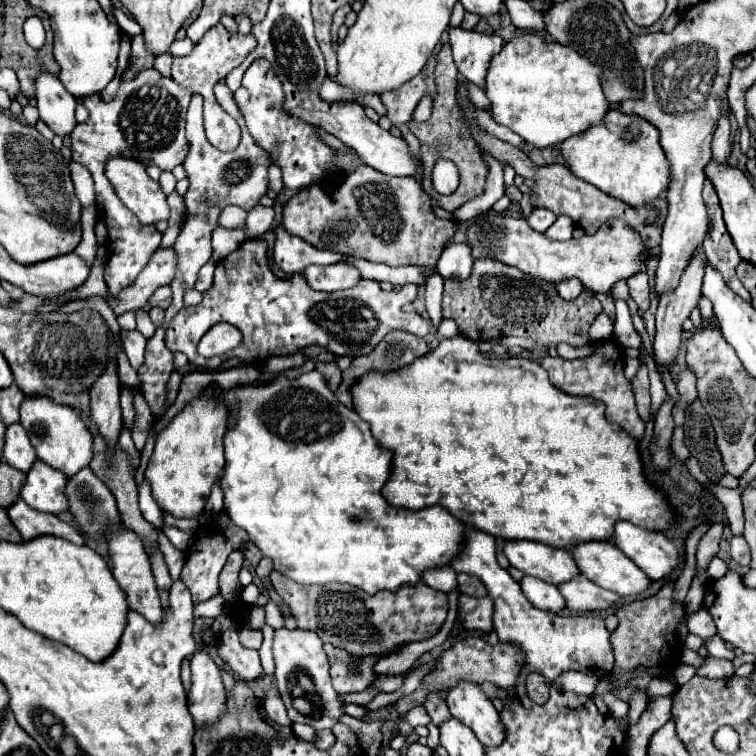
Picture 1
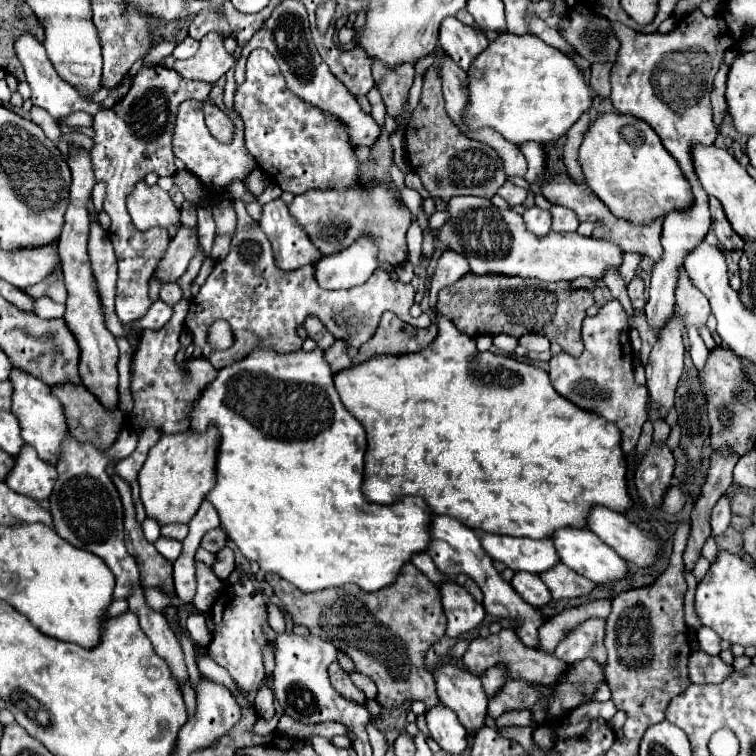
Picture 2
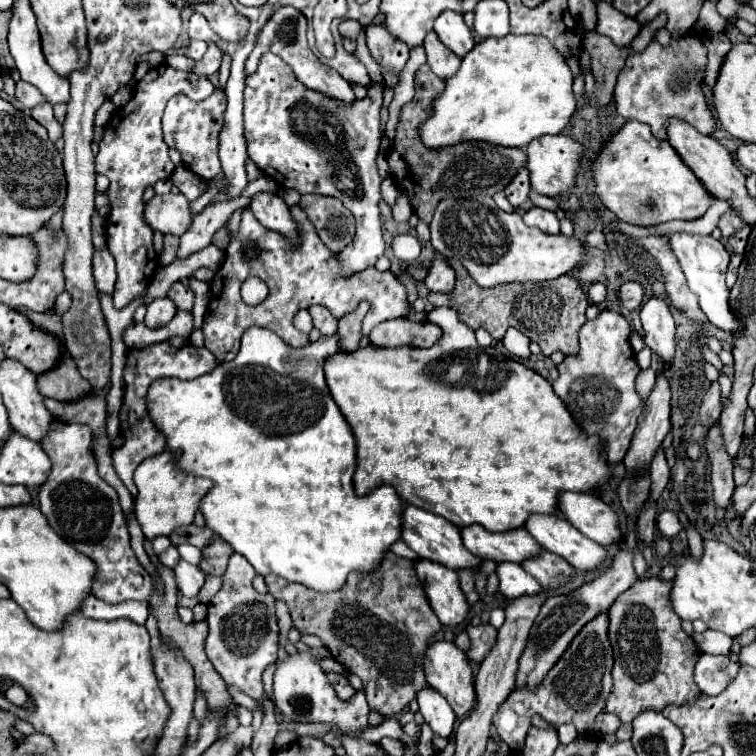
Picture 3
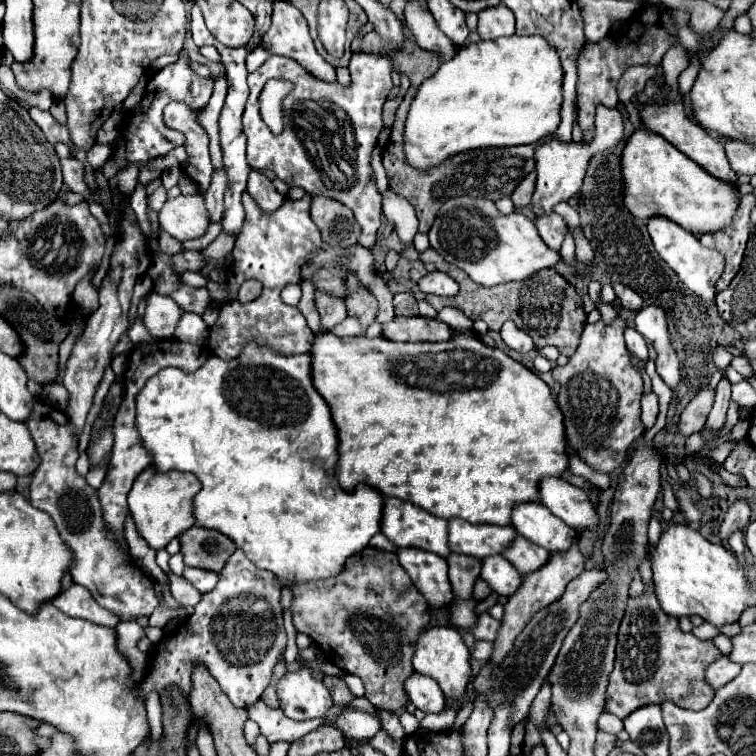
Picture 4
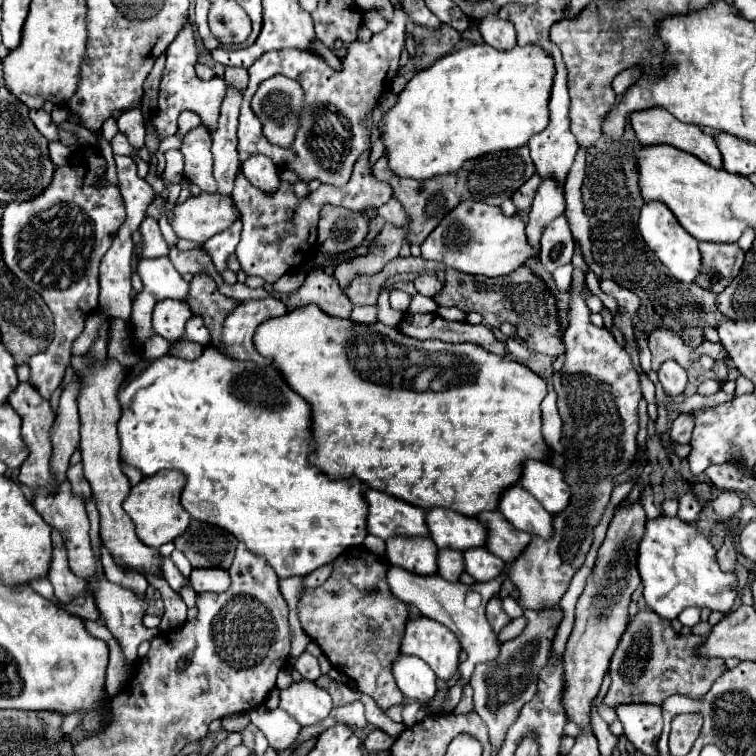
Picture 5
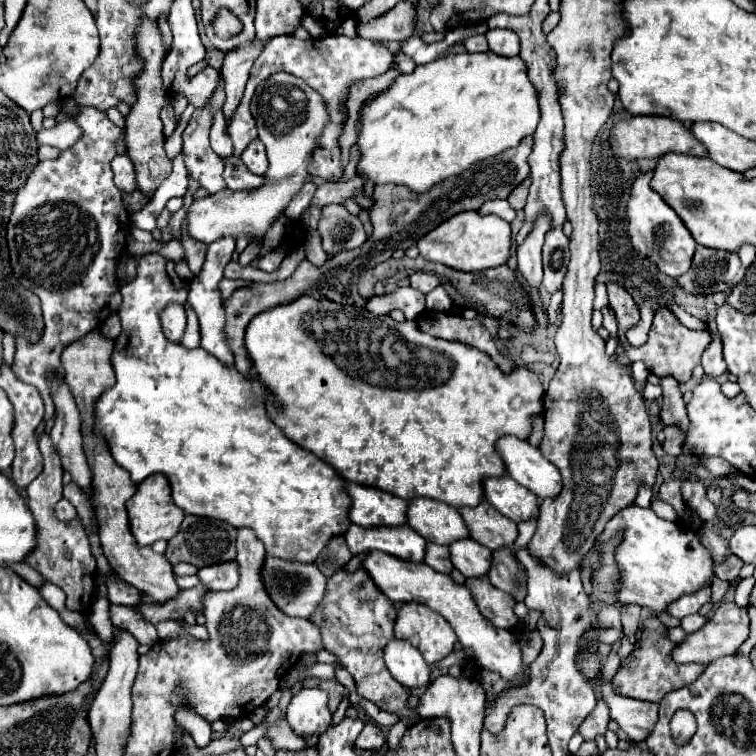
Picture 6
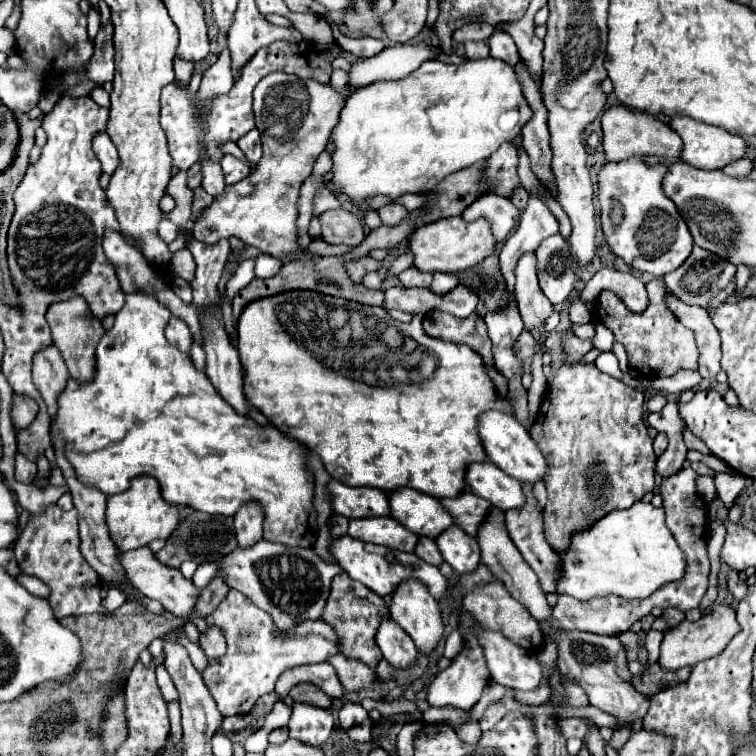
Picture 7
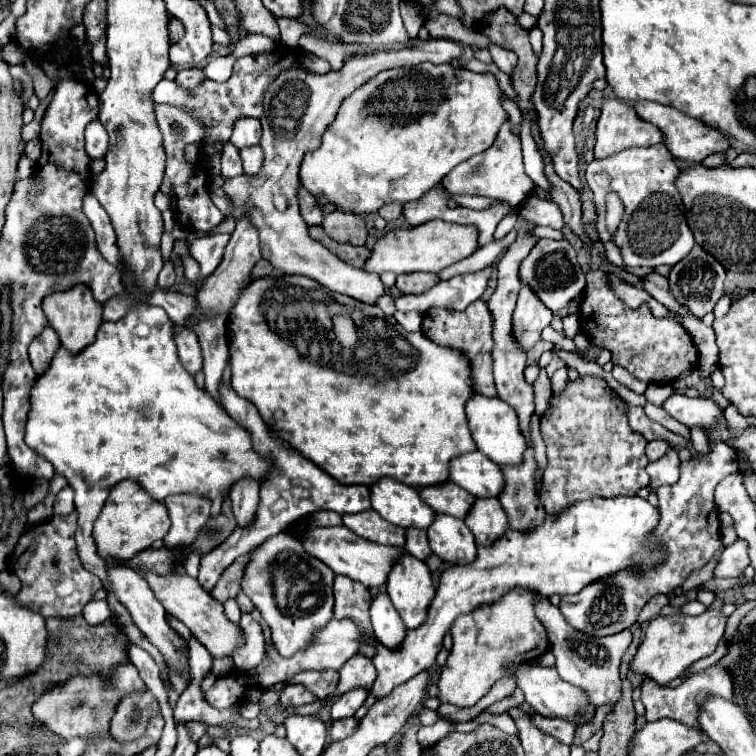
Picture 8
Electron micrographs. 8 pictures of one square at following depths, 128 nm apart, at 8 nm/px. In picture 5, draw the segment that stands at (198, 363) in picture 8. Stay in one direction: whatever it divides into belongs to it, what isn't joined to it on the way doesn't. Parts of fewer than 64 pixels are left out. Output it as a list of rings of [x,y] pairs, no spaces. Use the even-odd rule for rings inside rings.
[[[162,300],[154,308],[154,330],[156,334],[174,340],[184,334],[186,322],[192,318],[192,310],[182,300]]]

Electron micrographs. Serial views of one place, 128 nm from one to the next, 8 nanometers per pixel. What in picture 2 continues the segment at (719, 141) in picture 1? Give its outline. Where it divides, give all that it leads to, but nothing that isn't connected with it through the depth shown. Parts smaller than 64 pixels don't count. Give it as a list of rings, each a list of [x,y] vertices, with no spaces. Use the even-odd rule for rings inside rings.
[[[722,62],[720,70],[714,78],[714,86],[712,86],[712,106],[714,106],[714,116],[716,116],[716,124],[720,124],[722,114],[726,112],[726,100],[724,100],[724,92],[726,92],[726,74],[728,74],[728,64]]]

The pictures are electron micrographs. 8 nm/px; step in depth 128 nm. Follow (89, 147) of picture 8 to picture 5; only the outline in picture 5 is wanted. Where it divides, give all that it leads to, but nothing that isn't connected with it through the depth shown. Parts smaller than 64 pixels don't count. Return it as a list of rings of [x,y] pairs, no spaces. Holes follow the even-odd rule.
[[[114,156],[116,160],[116,172],[118,172],[118,186],[120,186],[120,194],[124,196],[124,204],[126,204],[126,210],[128,210],[128,220],[126,222],[138,222],[138,228],[140,228],[140,222],[144,220],[146,216],[146,208],[148,204],[154,200],[154,190],[150,188],[150,184],[146,180],[142,180],[136,172],[136,164],[130,156]]]

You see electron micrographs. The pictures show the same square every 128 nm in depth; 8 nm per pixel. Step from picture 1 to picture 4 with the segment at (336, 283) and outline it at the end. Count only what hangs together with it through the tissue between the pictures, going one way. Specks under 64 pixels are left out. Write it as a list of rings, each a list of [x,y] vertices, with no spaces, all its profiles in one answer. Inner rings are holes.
[[[354,52],[350,60],[350,74],[352,82],[348,86],[342,86],[340,82],[326,82],[316,76],[312,76],[306,68],[302,68],[296,60],[284,58],[284,56],[270,56],[256,72],[248,74],[248,86],[250,96],[246,102],[246,110],[242,116],[244,134],[246,134],[246,158],[252,168],[258,170],[272,170],[280,180],[284,180],[290,186],[300,186],[308,194],[320,194],[328,198],[336,198],[338,202],[346,204],[354,210],[354,216],[358,224],[362,226],[360,244],[364,248],[372,248],[376,240],[376,230],[380,228],[380,204],[382,196],[376,192],[376,184],[372,180],[372,168],[370,168],[370,152],[376,146],[378,132],[382,128],[382,106],[392,90],[392,56],[390,54],[372,54],[372,52]],[[270,78],[284,78],[294,82],[294,90],[288,96],[284,104],[284,132],[280,136],[272,136],[268,132],[268,126],[262,122],[258,112],[258,94],[264,88],[266,80]]]

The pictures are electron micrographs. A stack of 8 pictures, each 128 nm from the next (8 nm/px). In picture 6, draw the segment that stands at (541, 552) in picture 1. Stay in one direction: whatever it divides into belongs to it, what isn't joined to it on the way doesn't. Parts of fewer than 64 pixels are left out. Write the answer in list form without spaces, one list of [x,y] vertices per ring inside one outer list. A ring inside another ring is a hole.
[[[432,498],[410,500],[406,518],[406,522],[422,538],[436,544],[450,544],[468,536],[464,520],[460,520],[460,512],[454,506],[448,506]]]

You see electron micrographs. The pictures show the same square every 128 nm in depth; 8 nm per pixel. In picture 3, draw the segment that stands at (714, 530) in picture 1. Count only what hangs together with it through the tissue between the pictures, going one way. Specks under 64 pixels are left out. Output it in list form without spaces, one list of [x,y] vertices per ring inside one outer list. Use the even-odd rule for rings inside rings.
[[[714,422],[708,428],[708,434],[704,438],[704,446],[710,458],[710,482],[714,488],[714,502],[718,508],[726,508],[730,504],[732,492],[734,492],[734,480],[732,480],[732,470],[734,470],[734,458],[724,450],[722,442],[722,426],[720,422]]]

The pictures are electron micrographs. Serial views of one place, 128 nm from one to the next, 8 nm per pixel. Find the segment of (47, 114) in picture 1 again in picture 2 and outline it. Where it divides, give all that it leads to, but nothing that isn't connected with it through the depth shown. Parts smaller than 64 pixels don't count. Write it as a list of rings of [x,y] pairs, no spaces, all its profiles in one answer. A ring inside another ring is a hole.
[[[24,32],[24,34],[14,42],[14,50],[16,50],[16,56],[18,56],[20,64],[24,66],[26,82],[30,84],[30,90],[32,90],[32,102],[34,102],[36,106],[48,110],[48,112],[52,114],[52,118],[60,120],[60,118],[64,118],[64,116],[76,112],[76,110],[83,110],[94,117],[103,109],[100,103],[88,102],[88,100],[84,102],[84,100],[80,98],[80,94],[76,92],[76,88],[72,88],[66,80],[62,80],[62,78],[56,74],[52,62],[50,62],[48,56],[46,56],[44,46],[36,40],[34,34]]]

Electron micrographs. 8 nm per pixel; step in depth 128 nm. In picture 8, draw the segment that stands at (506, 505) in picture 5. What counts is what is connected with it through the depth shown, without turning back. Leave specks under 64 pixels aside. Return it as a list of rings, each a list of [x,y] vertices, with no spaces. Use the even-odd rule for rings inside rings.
[[[472,450],[450,460],[450,480],[476,498],[486,498],[500,494],[504,478],[498,464],[488,460],[480,450]]]

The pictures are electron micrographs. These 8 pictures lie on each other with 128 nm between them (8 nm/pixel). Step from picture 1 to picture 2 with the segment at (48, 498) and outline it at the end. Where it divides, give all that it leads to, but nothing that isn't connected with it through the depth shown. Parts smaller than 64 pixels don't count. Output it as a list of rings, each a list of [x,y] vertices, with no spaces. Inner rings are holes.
[[[24,444],[22,450],[20,450],[20,454],[14,458],[12,470],[10,470],[8,476],[6,476],[8,488],[12,488],[12,490],[18,492],[18,494],[32,496],[34,500],[44,500],[44,498],[50,496],[54,482],[56,482],[56,468],[54,468],[52,464],[46,464],[44,460],[40,460],[38,454],[36,454],[36,450],[34,450],[32,446]]]

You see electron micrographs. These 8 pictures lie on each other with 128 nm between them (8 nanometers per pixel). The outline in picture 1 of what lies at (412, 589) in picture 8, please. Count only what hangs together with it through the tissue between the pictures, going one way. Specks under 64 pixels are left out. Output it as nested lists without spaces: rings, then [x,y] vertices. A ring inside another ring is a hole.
[[[460,680],[446,692],[450,714],[466,724],[484,746],[496,746],[504,740],[504,728],[500,726],[498,712],[480,690],[480,684]]]

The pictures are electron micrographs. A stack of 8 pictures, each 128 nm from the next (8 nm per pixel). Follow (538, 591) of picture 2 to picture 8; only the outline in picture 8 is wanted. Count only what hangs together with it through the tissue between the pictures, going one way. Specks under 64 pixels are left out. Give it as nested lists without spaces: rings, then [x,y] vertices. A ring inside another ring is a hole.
[[[436,514],[426,530],[428,544],[436,556],[450,564],[468,564],[476,558],[476,542],[464,520]]]

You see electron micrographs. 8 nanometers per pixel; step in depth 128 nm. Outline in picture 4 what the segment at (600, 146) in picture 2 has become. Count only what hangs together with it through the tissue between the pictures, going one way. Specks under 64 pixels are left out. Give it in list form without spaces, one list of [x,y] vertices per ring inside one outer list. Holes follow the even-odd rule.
[[[636,130],[624,146],[622,160],[626,180],[624,202],[634,216],[648,220],[650,216],[660,214],[692,234],[712,234],[732,224],[742,198],[738,184],[728,184],[714,178],[658,134]]]

